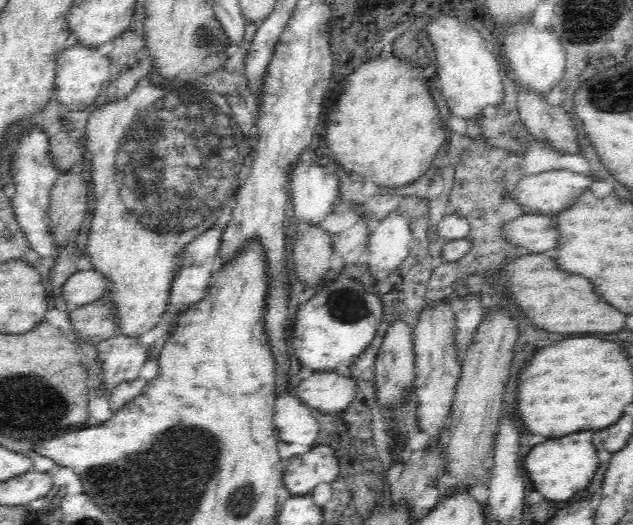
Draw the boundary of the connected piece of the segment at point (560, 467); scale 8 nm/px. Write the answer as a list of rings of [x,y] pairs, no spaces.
[[[573,433],[569,437],[551,439],[536,445],[522,462],[522,470],[531,480],[532,488],[549,501],[567,501],[577,491],[586,489],[597,471],[599,459],[591,441],[591,433]]]

